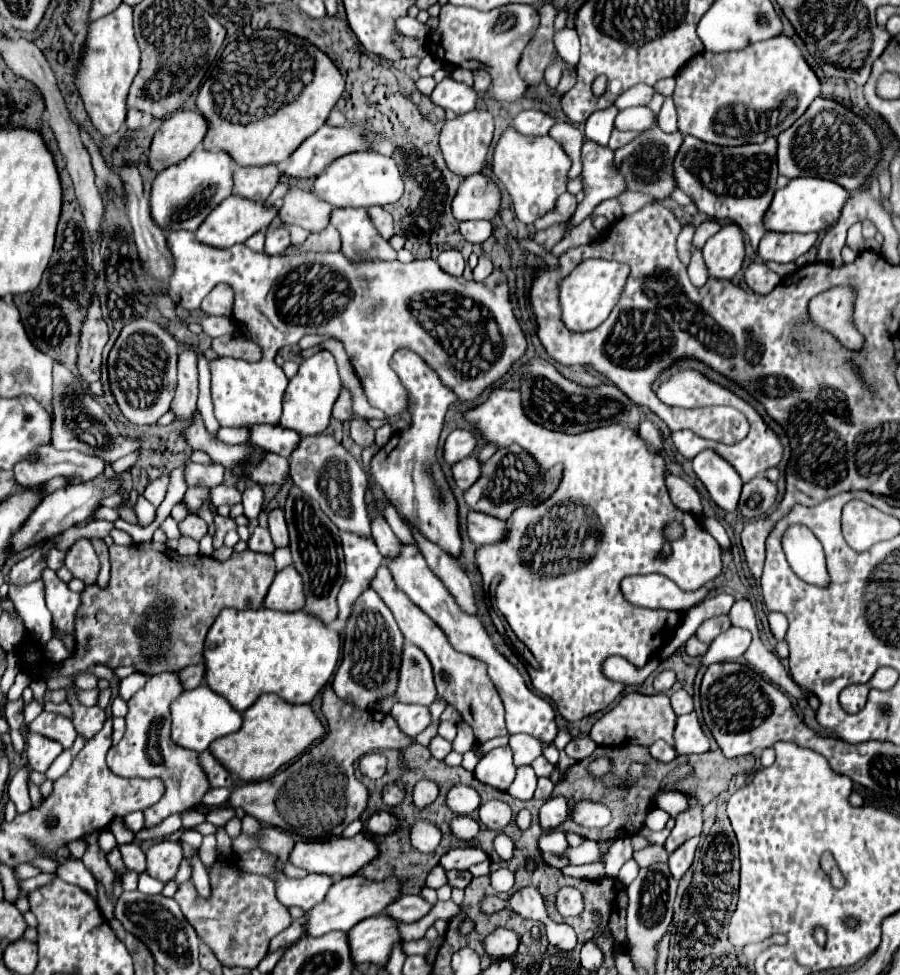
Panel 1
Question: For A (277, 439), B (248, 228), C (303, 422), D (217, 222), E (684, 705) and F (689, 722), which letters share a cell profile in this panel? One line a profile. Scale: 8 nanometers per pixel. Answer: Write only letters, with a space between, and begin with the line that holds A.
A
B D
C
E
F

